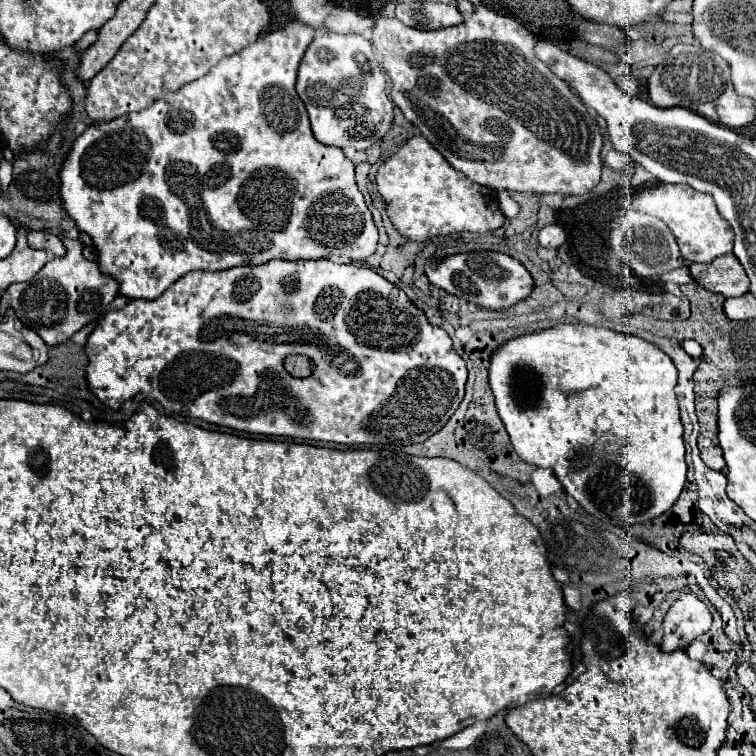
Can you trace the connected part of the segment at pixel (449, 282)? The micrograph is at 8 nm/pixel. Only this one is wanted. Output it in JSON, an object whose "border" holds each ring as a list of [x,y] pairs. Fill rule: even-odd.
{"border":[[[466,252],[446,256],[444,260],[428,260],[424,272],[430,284],[488,310],[510,308],[512,304],[524,300],[534,288],[528,270],[516,258],[502,252]]]}

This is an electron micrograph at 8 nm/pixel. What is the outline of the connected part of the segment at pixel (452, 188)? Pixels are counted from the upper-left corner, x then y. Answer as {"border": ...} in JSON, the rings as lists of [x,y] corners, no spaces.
{"border":[[[412,136],[378,170],[378,192],[388,204],[388,216],[398,232],[410,240],[428,240],[452,232],[488,232],[504,224],[498,194],[468,180],[454,170],[444,156],[422,136]]]}

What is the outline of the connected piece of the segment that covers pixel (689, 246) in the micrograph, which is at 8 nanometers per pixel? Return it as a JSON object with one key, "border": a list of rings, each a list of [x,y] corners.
{"border":[[[652,184],[652,186],[640,188],[638,194],[630,200],[630,204],[638,212],[654,214],[656,218],[666,222],[686,262],[712,262],[714,258],[732,252],[734,232],[730,224],[720,216],[712,196],[708,194],[696,192],[686,184]]]}

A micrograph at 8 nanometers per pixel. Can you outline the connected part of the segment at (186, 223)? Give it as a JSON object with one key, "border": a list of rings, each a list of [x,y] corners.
{"border":[[[290,22],[286,28],[268,32],[260,36],[254,44],[244,48],[234,56],[224,58],[218,66],[214,66],[206,76],[198,78],[182,86],[176,92],[166,94],[164,98],[156,100],[150,108],[120,116],[106,124],[92,124],[84,134],[74,140],[72,150],[68,152],[68,160],[60,170],[60,196],[64,208],[70,218],[76,220],[78,230],[90,234],[98,248],[98,264],[100,270],[114,276],[120,282],[120,294],[128,298],[158,298],[170,284],[174,284],[180,276],[192,270],[228,270],[234,266],[248,266],[248,264],[266,264],[274,258],[282,260],[314,260],[314,258],[332,258],[332,256],[346,256],[350,260],[366,260],[378,248],[378,230],[374,226],[372,214],[366,208],[364,196],[360,194],[356,180],[354,180],[354,166],[344,156],[340,148],[320,144],[310,130],[308,114],[302,100],[296,94],[296,72],[298,64],[314,38],[314,30],[300,22]]]}

